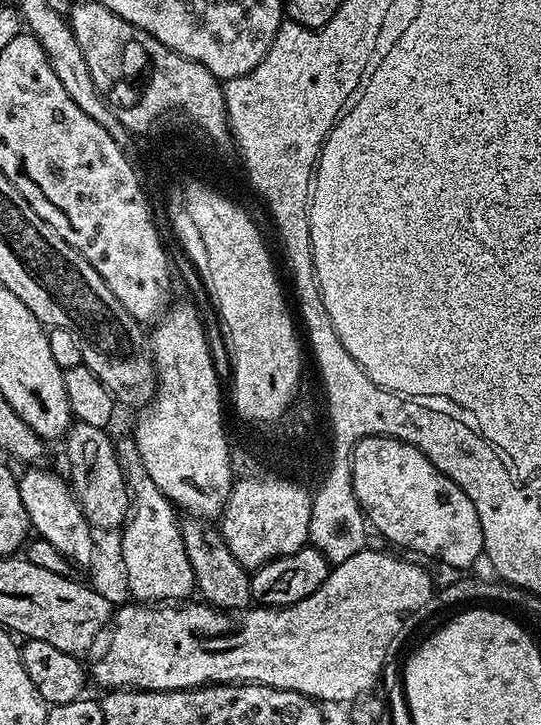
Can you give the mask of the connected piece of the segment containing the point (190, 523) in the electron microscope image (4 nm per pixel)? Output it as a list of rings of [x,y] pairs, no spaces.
[[[188,518],[181,523],[180,533],[186,546],[186,558],[190,558],[194,570],[195,591],[198,596],[200,592],[199,599],[225,610],[249,607],[253,603],[249,569],[242,567],[238,558],[230,554],[230,546],[226,546],[219,527],[204,518]]]

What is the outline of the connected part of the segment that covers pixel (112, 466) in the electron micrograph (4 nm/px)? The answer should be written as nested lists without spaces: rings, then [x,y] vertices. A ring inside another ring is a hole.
[[[76,422],[62,440],[62,445],[68,451],[67,475],[70,477],[70,486],[88,523],[96,530],[116,527],[119,529],[127,521],[130,511],[128,483],[124,481],[124,471],[120,469],[120,459],[116,456],[113,437],[108,437],[108,434],[98,426],[86,426]]]

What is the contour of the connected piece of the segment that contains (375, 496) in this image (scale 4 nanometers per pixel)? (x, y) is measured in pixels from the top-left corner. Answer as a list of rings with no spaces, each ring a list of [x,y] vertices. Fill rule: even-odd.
[[[367,436],[352,447],[350,461],[350,492],[367,523],[376,528],[392,544],[409,548],[417,557],[429,556],[452,568],[468,568],[484,551],[482,526],[474,502],[446,474],[442,474],[414,445],[394,436]]]

